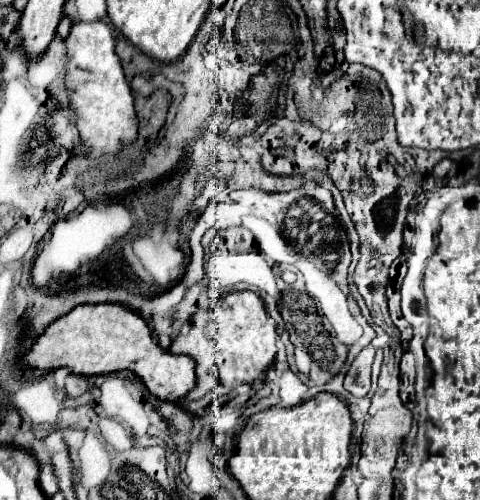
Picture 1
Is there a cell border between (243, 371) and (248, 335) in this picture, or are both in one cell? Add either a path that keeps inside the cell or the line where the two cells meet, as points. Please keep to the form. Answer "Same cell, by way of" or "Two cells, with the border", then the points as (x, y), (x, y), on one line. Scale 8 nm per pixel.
Same cell, by way of (245, 353)

